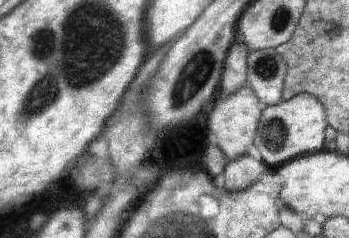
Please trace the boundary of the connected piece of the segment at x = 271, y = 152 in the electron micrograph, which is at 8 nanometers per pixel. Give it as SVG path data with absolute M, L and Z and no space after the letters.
M300 93L276 105L264 106L253 143L261 161L269 167L279 167L297 157L324 150L328 127L328 112L322 102L308 93Z

